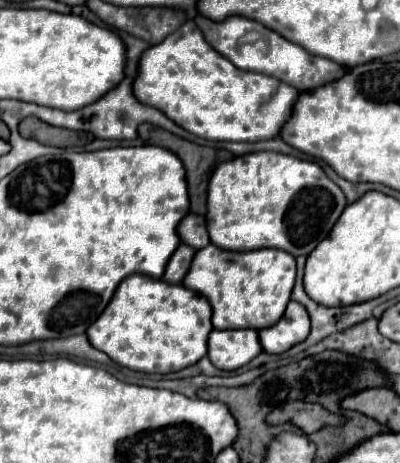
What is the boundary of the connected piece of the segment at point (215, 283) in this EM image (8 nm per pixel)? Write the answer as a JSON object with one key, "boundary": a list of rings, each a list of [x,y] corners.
{"boundary":[[[209,244],[195,254],[193,266],[183,278],[183,286],[203,294],[209,300],[213,306],[213,326],[217,330],[263,330],[275,326],[285,314],[295,284],[295,272],[295,258],[283,250],[231,252]]]}

